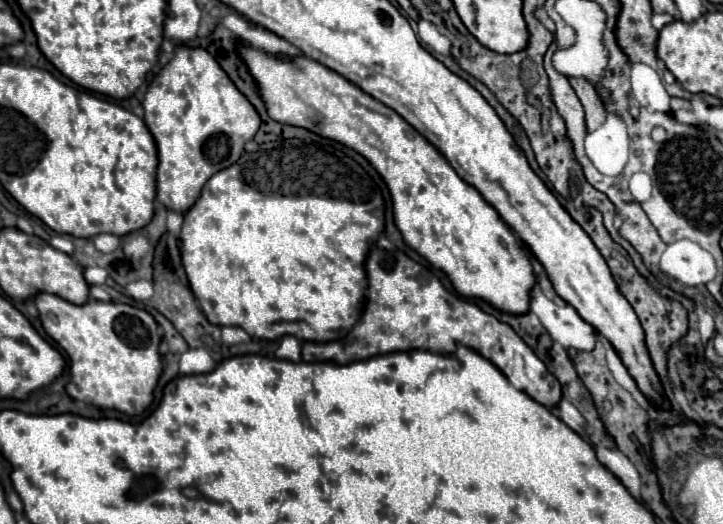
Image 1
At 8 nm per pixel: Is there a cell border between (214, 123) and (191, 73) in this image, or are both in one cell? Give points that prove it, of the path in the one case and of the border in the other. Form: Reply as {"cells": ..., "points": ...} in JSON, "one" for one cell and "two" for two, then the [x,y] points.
{"cells":"one","points":[[204,97]]}

